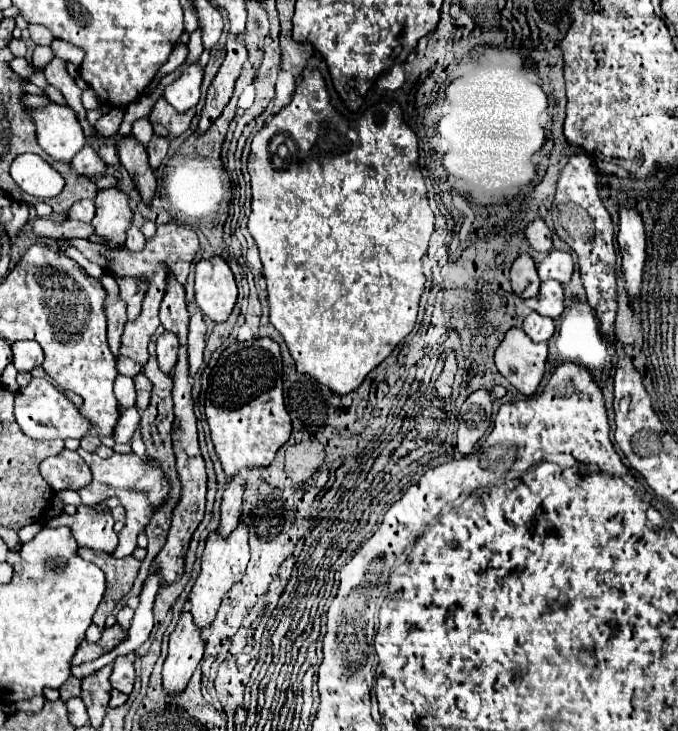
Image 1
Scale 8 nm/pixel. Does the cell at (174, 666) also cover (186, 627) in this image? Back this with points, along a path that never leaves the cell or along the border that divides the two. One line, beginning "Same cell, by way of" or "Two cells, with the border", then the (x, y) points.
Same cell, by way of (178, 667)

